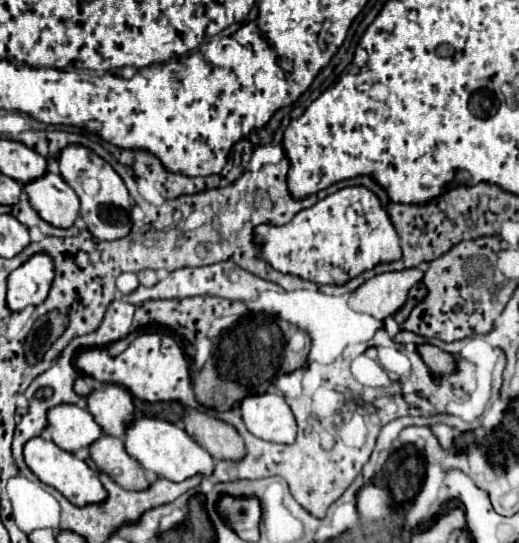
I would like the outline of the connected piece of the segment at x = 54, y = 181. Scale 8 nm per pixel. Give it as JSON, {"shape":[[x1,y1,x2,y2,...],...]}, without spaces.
{"shape":[[45,172,41,178,25,184,23,190,29,194,31,206,43,220,59,228,73,226,79,214,79,198,59,174]]}

